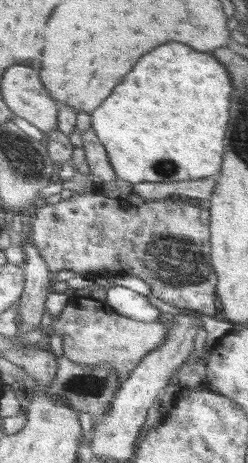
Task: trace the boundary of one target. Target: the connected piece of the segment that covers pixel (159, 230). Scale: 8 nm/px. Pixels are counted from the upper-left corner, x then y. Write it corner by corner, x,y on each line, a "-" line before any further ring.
100,187
83,195
73,192
69,199
61,199
55,204
40,204
31,214
27,221
33,238
31,244
39,250
39,256
45,260
50,273
71,270
76,274
96,277
99,272
107,270
119,275
139,277
151,287
151,294
157,299
175,308
190,309
215,317
219,278
216,277
210,255
209,209
167,197
135,206
122,199
106,198
102,192

